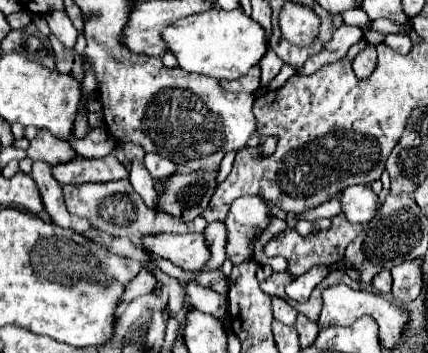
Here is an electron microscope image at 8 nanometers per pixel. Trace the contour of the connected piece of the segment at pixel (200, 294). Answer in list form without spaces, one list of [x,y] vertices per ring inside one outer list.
[[[186,283],[185,292],[191,306],[199,311],[211,314],[219,319],[227,315],[228,301],[226,294],[219,294],[212,290],[199,287],[195,283]]]

